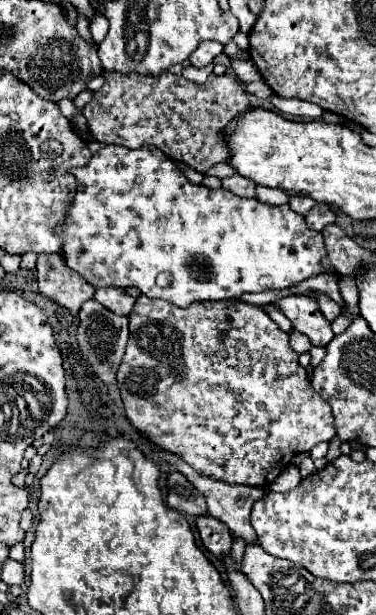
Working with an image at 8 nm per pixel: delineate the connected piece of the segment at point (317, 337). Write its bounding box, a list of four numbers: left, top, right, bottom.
[275,291,335,345]

